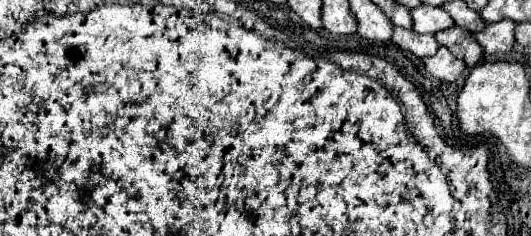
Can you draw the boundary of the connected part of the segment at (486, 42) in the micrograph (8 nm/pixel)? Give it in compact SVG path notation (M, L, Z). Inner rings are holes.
M505 19L493 25L487 25L483 31L475 33L475 39L485 49L487 55L505 55L515 45L515 23Z

